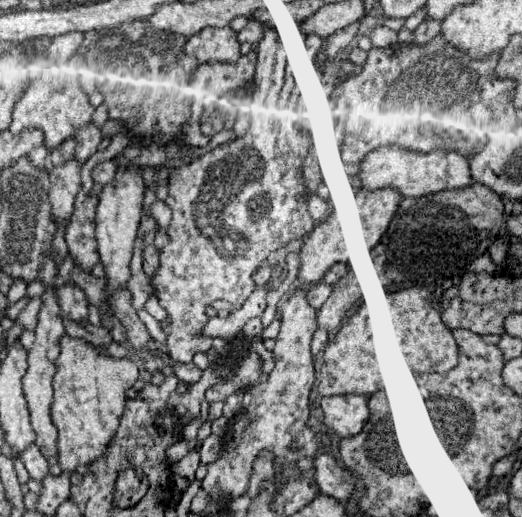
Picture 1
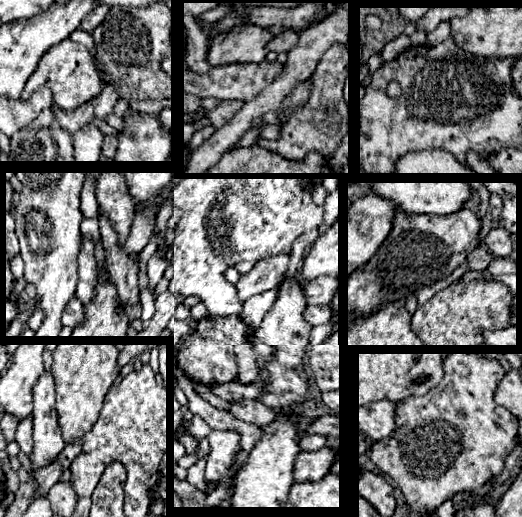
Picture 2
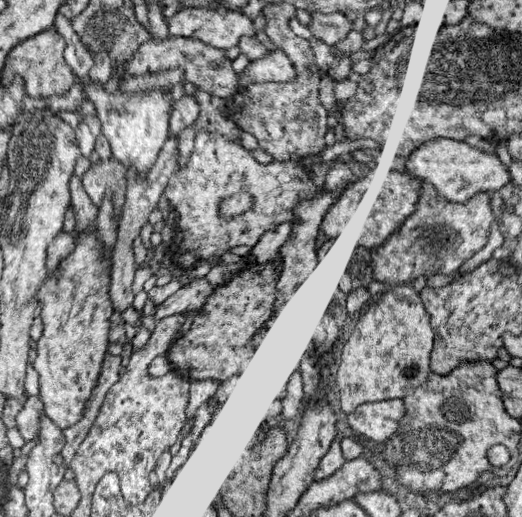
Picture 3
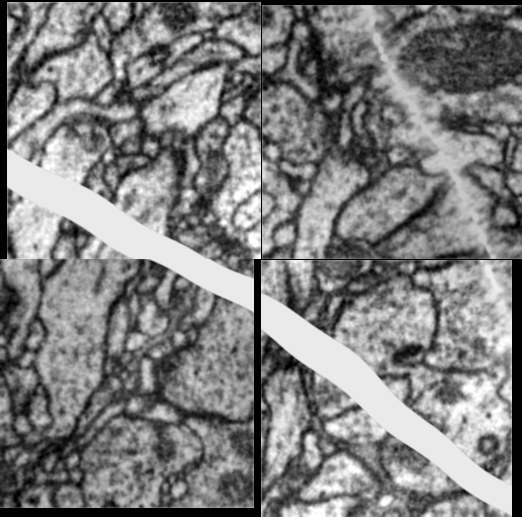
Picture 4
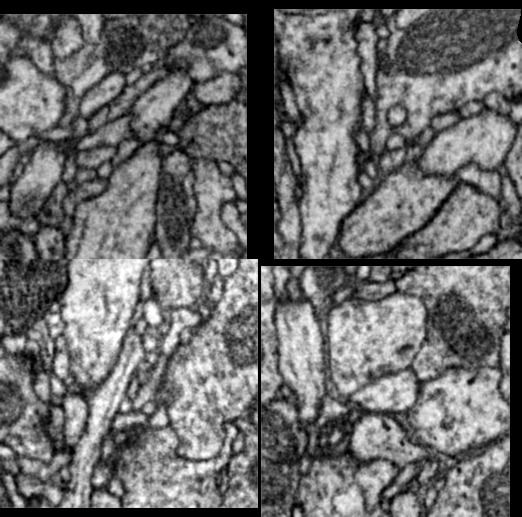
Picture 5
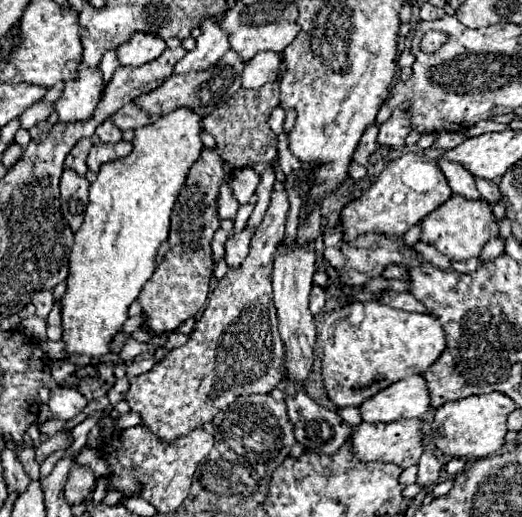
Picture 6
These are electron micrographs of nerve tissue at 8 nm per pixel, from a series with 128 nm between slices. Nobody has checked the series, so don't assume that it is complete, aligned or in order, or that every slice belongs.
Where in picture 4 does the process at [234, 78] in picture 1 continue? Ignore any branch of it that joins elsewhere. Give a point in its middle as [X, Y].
[211, 53]

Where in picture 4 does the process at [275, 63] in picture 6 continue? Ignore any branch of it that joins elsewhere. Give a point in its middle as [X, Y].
[270, 61]

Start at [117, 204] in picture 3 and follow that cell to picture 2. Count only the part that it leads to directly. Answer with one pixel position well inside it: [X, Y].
[112, 198]

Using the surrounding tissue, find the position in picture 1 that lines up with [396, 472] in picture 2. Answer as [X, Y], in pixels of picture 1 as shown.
[369, 468]

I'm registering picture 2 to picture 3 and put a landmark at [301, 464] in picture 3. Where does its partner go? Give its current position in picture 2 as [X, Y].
[277, 438]

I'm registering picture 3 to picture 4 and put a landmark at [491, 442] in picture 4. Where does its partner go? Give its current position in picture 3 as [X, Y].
[500, 453]

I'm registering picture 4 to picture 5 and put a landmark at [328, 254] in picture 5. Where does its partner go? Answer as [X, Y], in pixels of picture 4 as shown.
[331, 239]

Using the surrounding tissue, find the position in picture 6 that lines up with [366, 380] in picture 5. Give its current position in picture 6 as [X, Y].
[361, 392]

